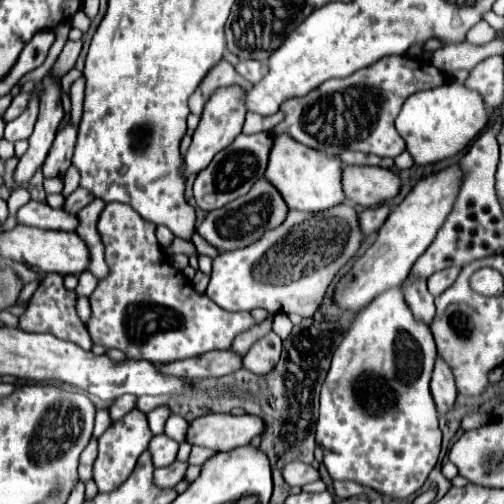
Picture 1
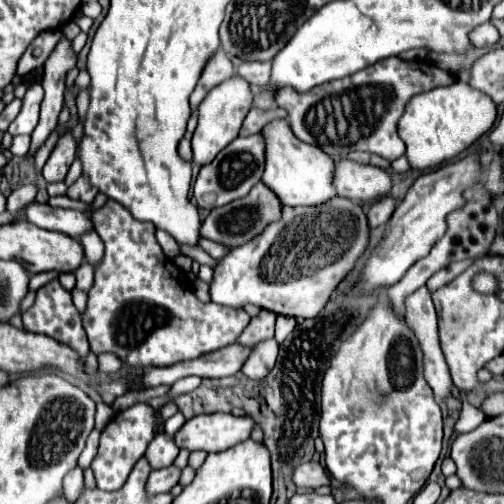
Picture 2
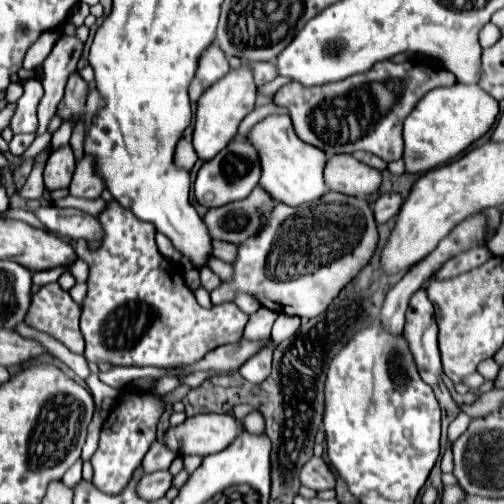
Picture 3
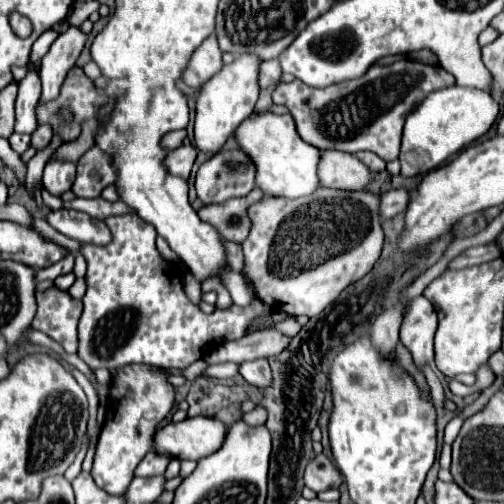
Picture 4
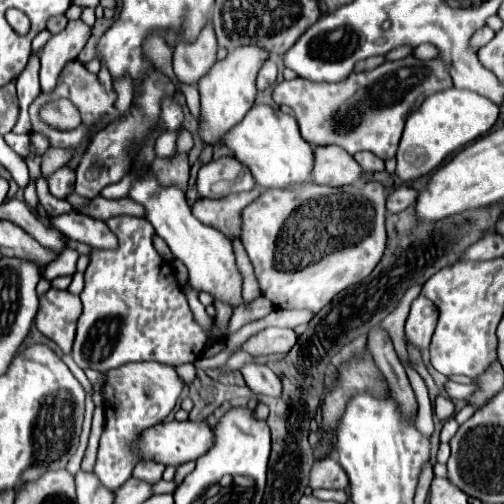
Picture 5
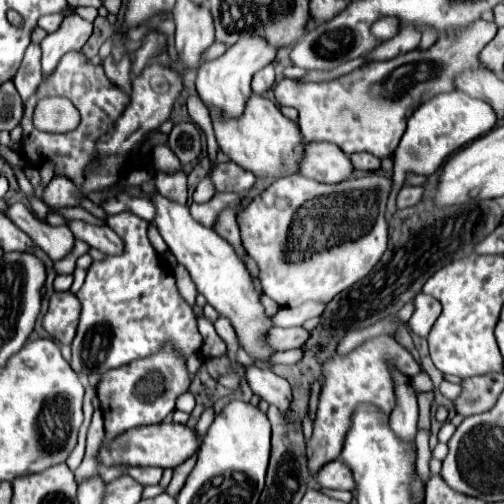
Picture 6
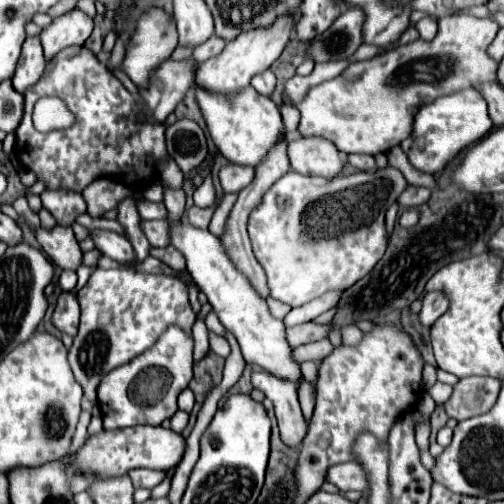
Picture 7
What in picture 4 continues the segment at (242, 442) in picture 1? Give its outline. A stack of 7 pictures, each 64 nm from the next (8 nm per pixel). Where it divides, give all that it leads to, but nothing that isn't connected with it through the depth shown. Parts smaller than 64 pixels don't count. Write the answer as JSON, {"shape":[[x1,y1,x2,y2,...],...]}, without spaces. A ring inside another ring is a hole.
{"shape":[[196,416,182,422,170,422,156,430,154,450,176,460,200,460,220,448,226,436,226,424,216,418]]}

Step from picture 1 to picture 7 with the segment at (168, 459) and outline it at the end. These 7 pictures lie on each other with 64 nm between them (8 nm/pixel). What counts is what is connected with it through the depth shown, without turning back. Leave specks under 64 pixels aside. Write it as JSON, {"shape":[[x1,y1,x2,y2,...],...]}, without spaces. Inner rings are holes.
{"shape":[[136,468,136,470,130,470,128,472,128,476,130,476,130,480,132,480,132,484,136,486,136,488,154,488,154,486,158,486,162,480,164,480,164,472,162,470,150,470,150,468]]}

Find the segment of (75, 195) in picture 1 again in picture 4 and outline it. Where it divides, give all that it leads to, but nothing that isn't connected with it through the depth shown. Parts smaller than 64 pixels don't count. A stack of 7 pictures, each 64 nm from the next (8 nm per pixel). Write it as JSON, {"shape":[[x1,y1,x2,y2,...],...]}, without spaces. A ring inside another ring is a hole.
{"shape":[[92,146,78,160,78,174,72,192,78,198,98,198,100,192,114,182,116,182,116,168,112,168,108,152,100,152,100,148]]}

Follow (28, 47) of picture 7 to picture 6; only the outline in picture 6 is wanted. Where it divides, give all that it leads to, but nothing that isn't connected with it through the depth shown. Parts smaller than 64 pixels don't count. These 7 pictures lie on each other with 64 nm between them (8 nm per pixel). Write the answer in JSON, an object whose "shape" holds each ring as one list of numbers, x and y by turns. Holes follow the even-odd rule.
{"shape":[[30,42,24,60,16,72,16,76,12,78,18,94,22,96,22,100,28,100,34,92,36,86,42,82,42,68,40,68,40,44]]}

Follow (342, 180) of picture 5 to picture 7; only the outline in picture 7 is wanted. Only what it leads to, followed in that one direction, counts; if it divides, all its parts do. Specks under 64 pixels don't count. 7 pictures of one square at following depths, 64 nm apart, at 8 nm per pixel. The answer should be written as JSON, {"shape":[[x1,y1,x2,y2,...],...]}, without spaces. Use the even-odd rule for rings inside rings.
{"shape":[[318,136,288,142,290,166,298,174,334,178,344,168,344,154,328,140]]}

